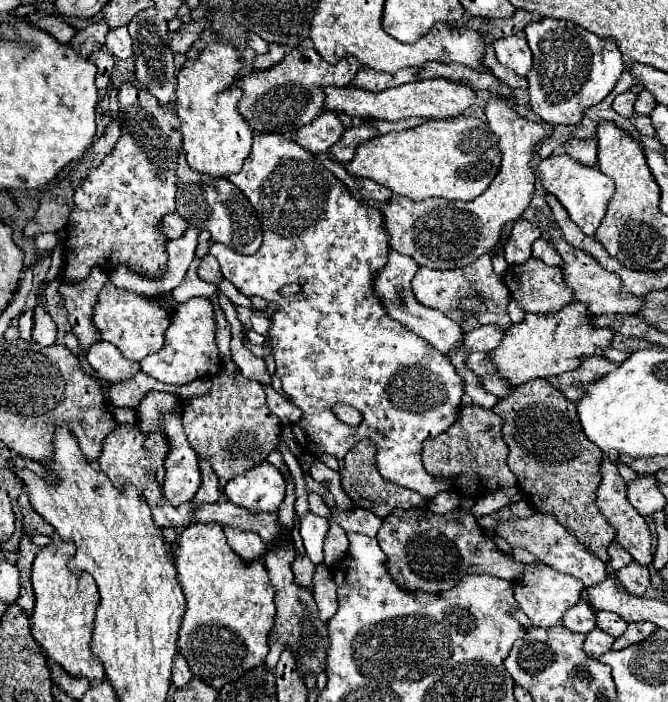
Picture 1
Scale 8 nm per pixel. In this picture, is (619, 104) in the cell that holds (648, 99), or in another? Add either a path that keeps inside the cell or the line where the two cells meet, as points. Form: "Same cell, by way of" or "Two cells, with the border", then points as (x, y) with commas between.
Two cells, with the border (635, 115), (634, 104), (636, 103), (637, 95)

